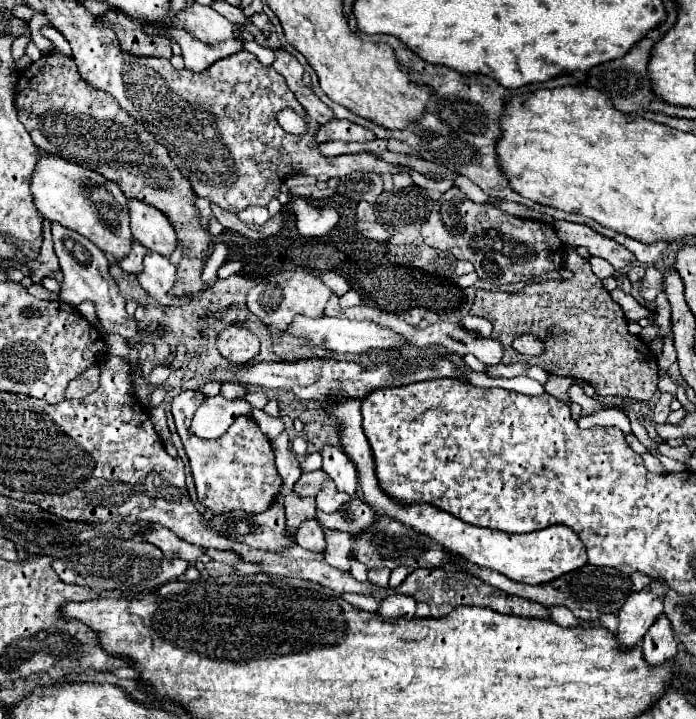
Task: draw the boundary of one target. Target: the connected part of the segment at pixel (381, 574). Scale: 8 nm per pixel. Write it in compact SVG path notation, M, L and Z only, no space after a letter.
M370 568L368 570L368 580L378 586L388 586L388 576L390 576L388 568Z

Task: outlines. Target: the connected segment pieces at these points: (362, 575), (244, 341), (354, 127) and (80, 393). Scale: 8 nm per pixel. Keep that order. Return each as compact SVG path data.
M348 554L348 562L350 562L350 574L356 580L366 580L366 566L360 564L360 560L356 560L356 556L352 558L352 554Z
M230 324L220 332L216 348L230 364L238 366L240 362L250 362L252 358L258 356L260 342L258 336L254 336L248 328L240 324Z
M332 120L328 124L322 124L314 136L316 144L330 142L330 140L344 140L344 142L364 142L372 140L374 134L360 124L352 124L348 120Z
M98 364L90 366L88 370L84 370L80 376L76 376L68 388L66 388L66 398L84 398L92 394L98 386L100 379L100 367Z

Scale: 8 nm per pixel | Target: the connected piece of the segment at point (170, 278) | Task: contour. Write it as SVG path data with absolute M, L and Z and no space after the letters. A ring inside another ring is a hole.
M156 252L144 256L144 270L136 274L140 286L162 306L180 306L188 300L188 296L170 296L170 288L176 282L174 264Z

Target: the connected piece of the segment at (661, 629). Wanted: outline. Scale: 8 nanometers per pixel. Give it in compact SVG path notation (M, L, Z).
M660 614L656 618L656 622L644 634L642 652L644 652L644 658L652 666L658 666L658 664L672 660L674 654L678 652L678 644L676 644L676 638L672 634L672 626L664 614Z

